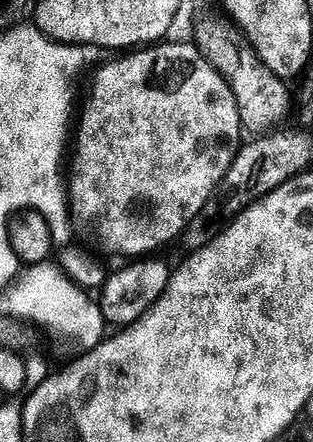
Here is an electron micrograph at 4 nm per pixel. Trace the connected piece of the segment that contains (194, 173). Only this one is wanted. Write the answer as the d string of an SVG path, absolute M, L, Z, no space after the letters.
M162 41L144 49L134 50L132 53L122 54L114 63L109 63L93 79L93 92L85 103L85 112L80 112L81 128L76 128L77 152L72 152L73 176L67 179L67 198L71 208L71 222L78 232L85 234L84 242L92 245L102 256L105 255L133 255L129 257L149 257L160 247L168 245L172 239L180 240L185 234L189 222L195 218L207 205L207 201L216 191L223 177L231 169L238 151L243 146L243 128L240 123L239 109L236 107L235 97L223 77L208 64L199 53L199 49L192 42L169 43Z

